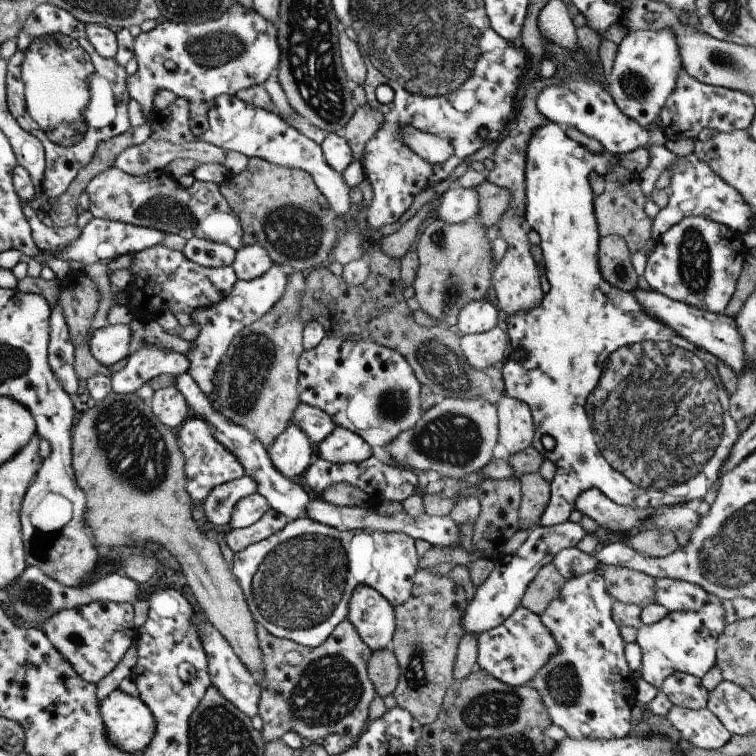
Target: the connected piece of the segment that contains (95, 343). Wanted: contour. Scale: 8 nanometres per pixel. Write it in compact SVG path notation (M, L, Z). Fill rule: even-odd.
M129 324L106 325L96 329L89 338L90 352L101 364L112 364L129 356L131 328Z

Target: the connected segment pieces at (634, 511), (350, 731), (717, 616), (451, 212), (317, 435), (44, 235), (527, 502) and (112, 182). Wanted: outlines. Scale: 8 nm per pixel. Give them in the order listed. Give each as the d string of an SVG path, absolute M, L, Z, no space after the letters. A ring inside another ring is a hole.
M598 488L584 491L576 499L575 508L595 520L605 532L630 532L642 526L656 509L629 507L612 502Z
M346 618L332 631L332 634L316 648L310 648L290 639L275 637L271 632L257 624L257 637L263 654L263 676L259 678L261 699L259 715L263 720L261 733L266 743L281 739L288 731L294 731L301 738L316 743L329 734L343 734L358 738L369 722L368 707L377 692L367 673L367 662L371 657L371 648L360 638L355 626ZM286 654L300 654L298 664L290 664Z
M709 595L709 601L699 611L672 611L653 625L637 630L637 642L643 652L640 676L657 689L675 672L702 678L717 664L717 640L726 626L721 600Z
M450 186L441 194L436 203L435 217L449 225L477 220L479 214L479 198L475 188Z
M300 402L291 418L312 442L322 442L336 427L333 418L322 409Z
M23 202L22 206L26 218L28 219L34 242L42 251L58 253L64 247L71 245L77 237L81 235L81 228L78 227L78 225L69 227L48 227L38 219L36 213L27 203Z
M528 473L520 476L521 505L519 506L519 526L529 530L538 525L540 515L544 512L551 497L551 486L540 473Z
M111 167L90 180L85 191L91 200L89 211L94 217L150 227L186 240L196 236L231 246L234 250L240 250L244 245L241 222L221 195L217 184L196 180L190 188L184 188L161 169L131 175Z

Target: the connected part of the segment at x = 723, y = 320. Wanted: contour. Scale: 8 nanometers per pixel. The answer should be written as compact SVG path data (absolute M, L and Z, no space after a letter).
M636 288L632 294L640 306L652 317L674 329L676 334L690 341L694 346L706 353L713 354L719 361L727 364L738 376L743 374L745 367L745 346L742 335L738 332L735 317L721 313L700 310L695 306L675 301L665 294L649 289Z

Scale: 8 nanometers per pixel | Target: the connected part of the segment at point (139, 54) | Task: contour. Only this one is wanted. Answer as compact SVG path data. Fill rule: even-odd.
M238 3L231 6L220 18L203 23L163 22L153 30L140 33L134 39L134 56L137 71L127 78L127 89L132 99L141 104L145 116L155 108L154 95L159 90L171 90L177 97L185 98L190 107L190 126L194 138L198 138L209 126L207 108L217 96L236 95L240 89L262 85L272 73L277 73L281 61L276 22L261 17L252 7L247 9Z

